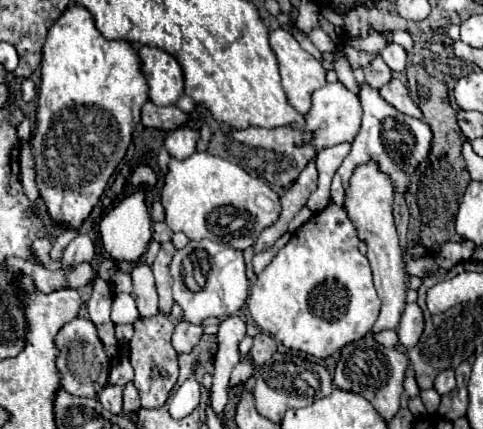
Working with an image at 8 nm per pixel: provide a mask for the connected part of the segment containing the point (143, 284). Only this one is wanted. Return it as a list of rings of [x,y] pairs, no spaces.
[[[138,263],[132,271],[132,283],[134,283],[134,291],[132,295],[136,297],[136,305],[140,311],[142,319],[154,317],[158,315],[158,293],[156,293],[156,283],[152,277],[152,269],[144,263]]]

